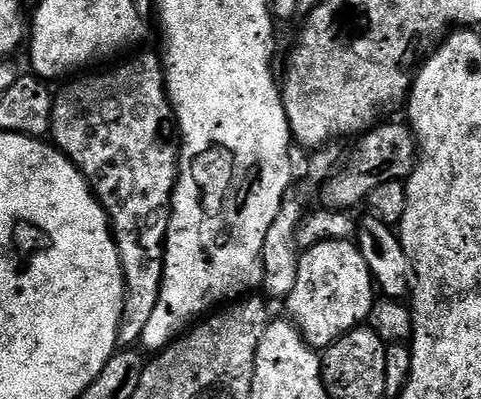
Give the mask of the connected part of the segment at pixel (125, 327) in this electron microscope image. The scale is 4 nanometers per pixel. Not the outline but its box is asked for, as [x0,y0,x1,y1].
[51,53,179,351]

